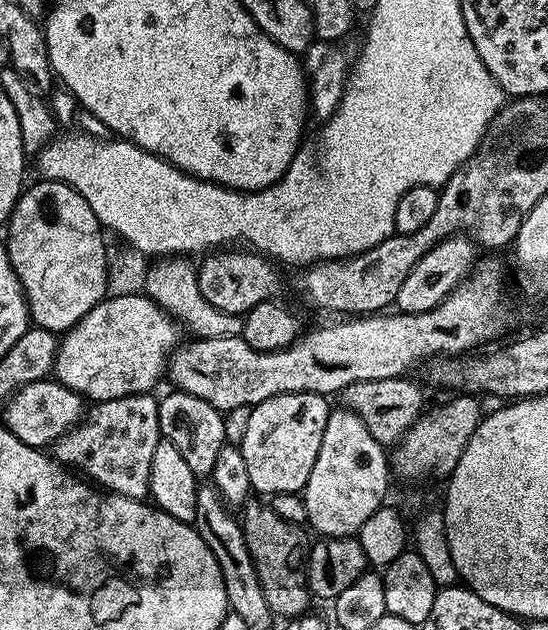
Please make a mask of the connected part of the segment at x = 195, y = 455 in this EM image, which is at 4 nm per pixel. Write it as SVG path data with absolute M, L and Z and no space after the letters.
M171 391L159 398L158 427L163 440L174 443L178 447L182 459L186 459L190 471L194 471L197 479L211 478L214 463L218 460L218 451L222 451L224 440L224 413L214 408L206 399L198 399L198 395L190 395L179 391Z

